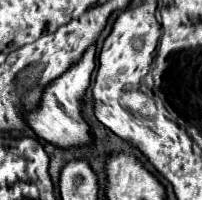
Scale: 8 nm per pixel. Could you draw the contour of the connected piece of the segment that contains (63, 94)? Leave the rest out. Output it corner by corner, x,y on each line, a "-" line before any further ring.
90,47
84,57
72,67
68,69
60,79
52,81
42,97
42,103
36,111
26,115
28,125
34,129
34,133
60,147
60,149
70,149
70,147
82,147
82,145
90,145
92,137
90,137
90,125
84,121
82,117
82,107
84,107
84,95
86,89
90,87
90,75
94,71
94,47

